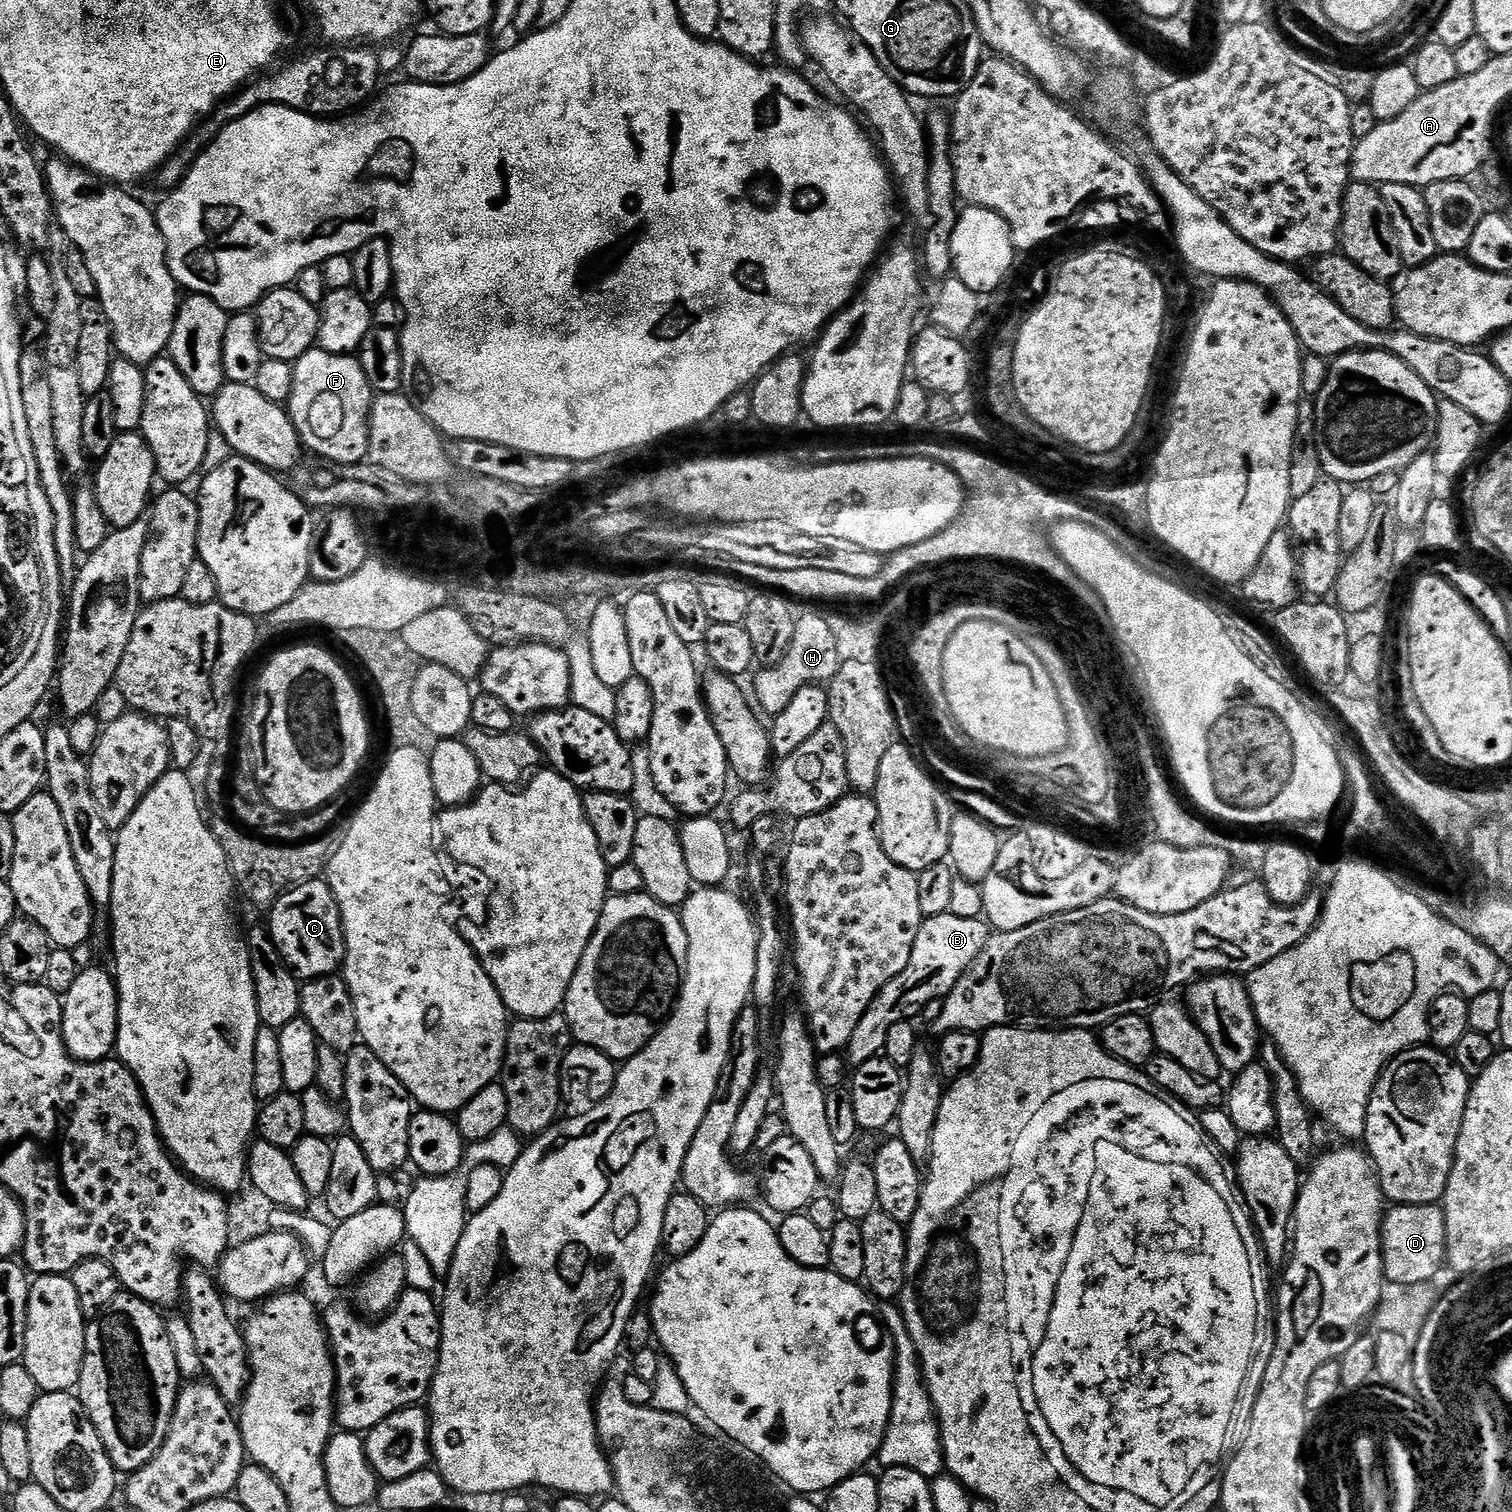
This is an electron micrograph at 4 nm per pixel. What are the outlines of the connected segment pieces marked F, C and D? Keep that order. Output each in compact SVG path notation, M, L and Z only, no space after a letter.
M314 346L292 365L294 390L286 405L301 445L313 452L313 457L333 464L362 464L368 460L370 446L370 414L374 393L355 355L330 354Z
M327 879L308 880L288 889L271 905L272 921L266 924L282 958L301 981L316 980L341 971L344 962L344 927L338 902Z
M1439 1203L1389 1207L1382 1217L1380 1241L1384 1279L1389 1285L1409 1288L1431 1282L1435 1276L1441 1275L1446 1264L1446 1218L1443 1207Z

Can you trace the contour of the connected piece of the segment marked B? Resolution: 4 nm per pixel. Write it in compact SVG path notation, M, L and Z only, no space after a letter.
M953 912L924 918L910 953L909 965L886 986L882 986L862 1014L858 1026L855 1026L846 1049L847 1063L859 1066L877 1059L886 1046L886 1034L890 1026L919 1017L926 1002L943 1000L949 996L956 983L968 973L974 958L982 954L989 935L989 925L983 919L958 918Z

